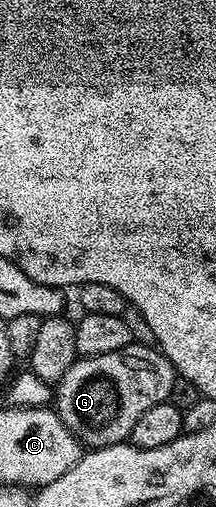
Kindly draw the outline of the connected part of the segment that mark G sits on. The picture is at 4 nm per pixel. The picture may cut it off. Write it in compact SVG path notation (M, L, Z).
M132 344L117 352L105 352L101 356L76 358L74 364L65 372L53 394L53 406L59 418L69 428L74 438L79 439L84 447L100 450L106 446L126 443L133 432L133 424L153 404L168 401L177 375L175 365L158 349Z

